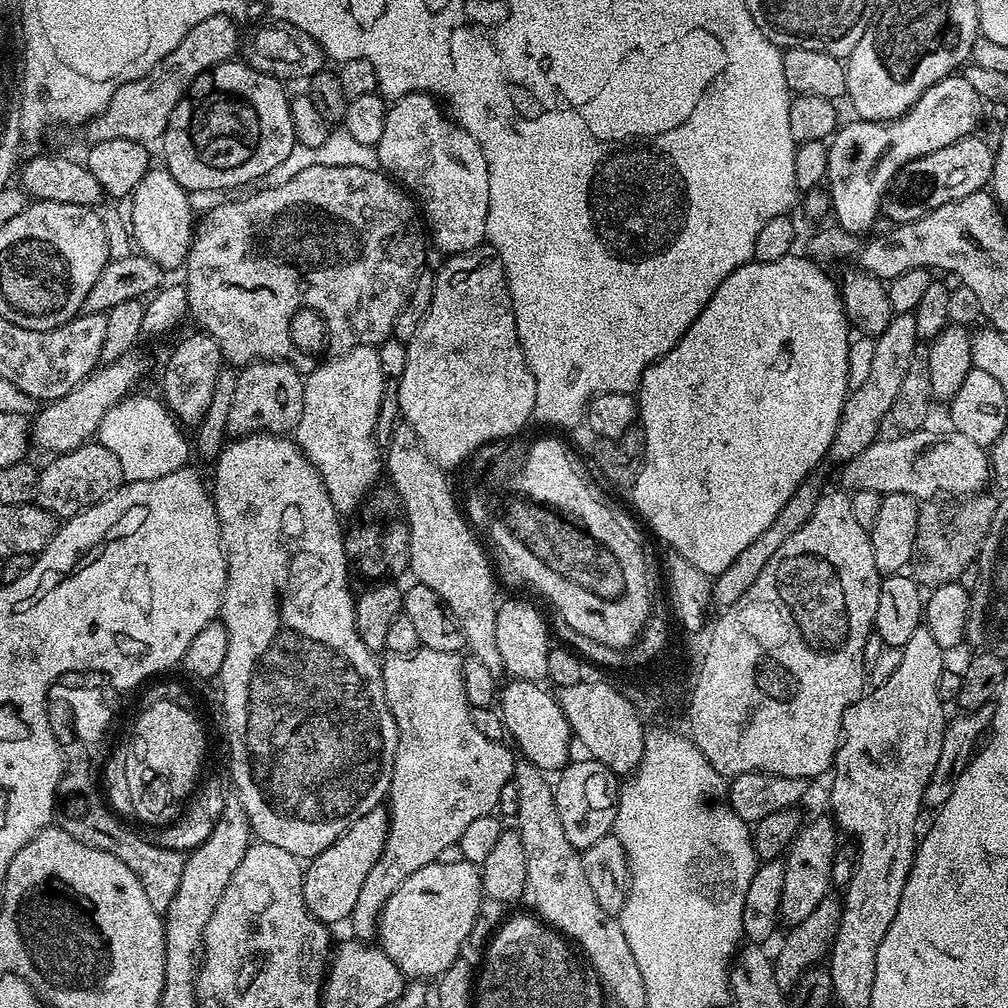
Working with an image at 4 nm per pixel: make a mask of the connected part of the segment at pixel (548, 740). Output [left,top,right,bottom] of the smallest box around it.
[498,678,574,774]

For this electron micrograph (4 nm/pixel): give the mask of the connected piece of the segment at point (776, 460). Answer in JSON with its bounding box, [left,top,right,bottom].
[630,254,850,578]

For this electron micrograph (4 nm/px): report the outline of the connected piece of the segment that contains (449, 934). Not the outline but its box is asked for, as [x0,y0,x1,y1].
[378,860,482,978]

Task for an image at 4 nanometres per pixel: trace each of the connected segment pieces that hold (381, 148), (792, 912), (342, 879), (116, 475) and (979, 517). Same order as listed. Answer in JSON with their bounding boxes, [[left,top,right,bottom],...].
[[375,92,490,254],[780,814,838,926],[304,806,388,926],[36,454,126,518],[910,494,1000,590]]

